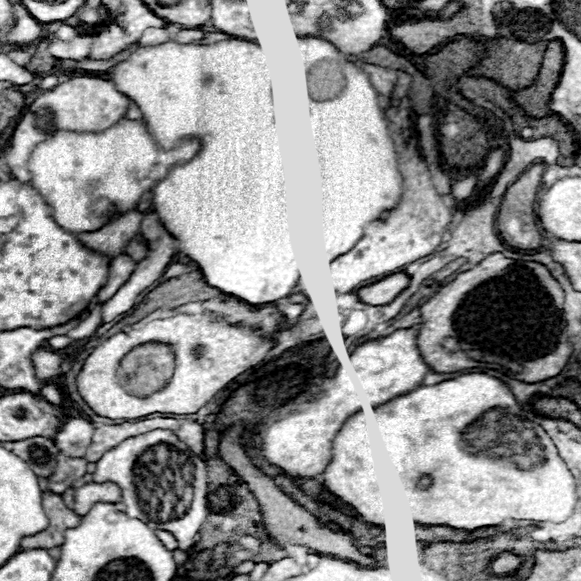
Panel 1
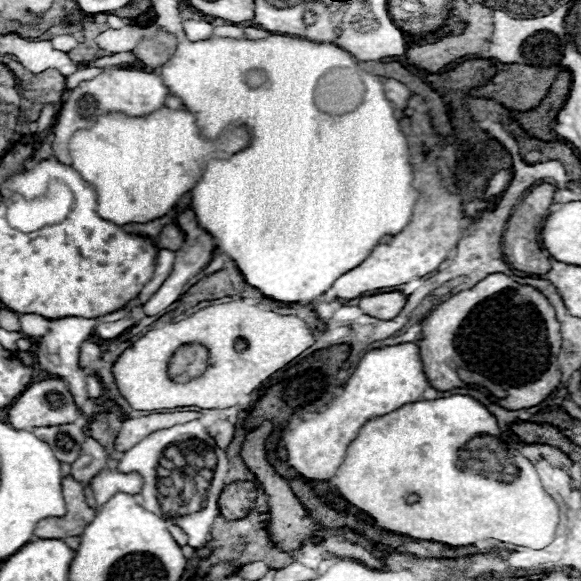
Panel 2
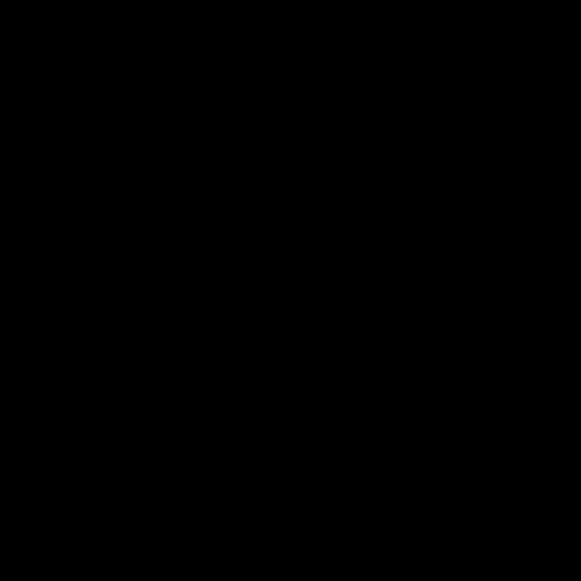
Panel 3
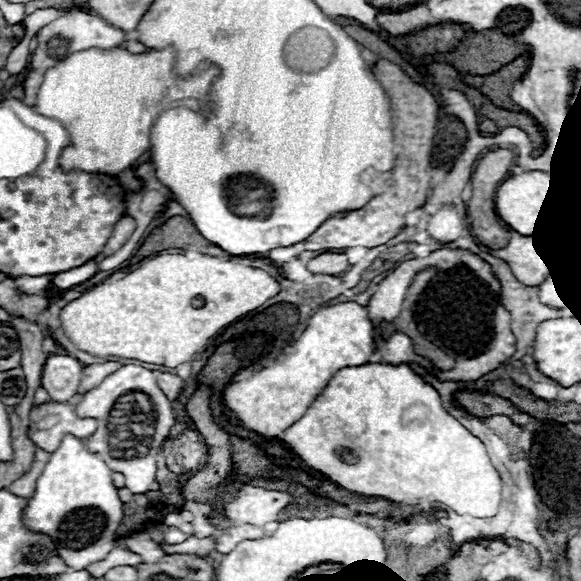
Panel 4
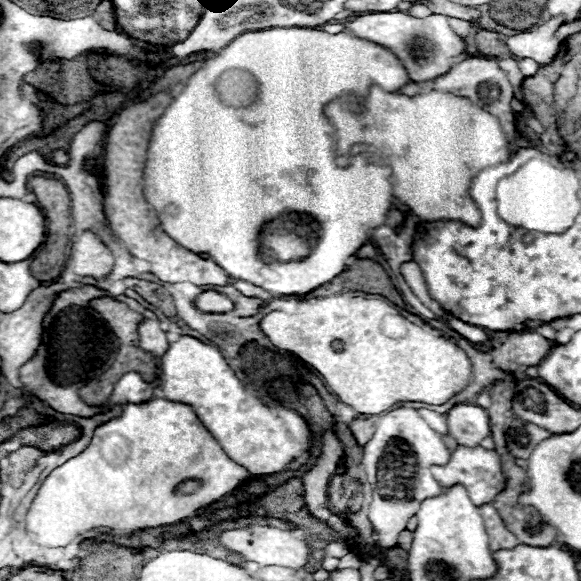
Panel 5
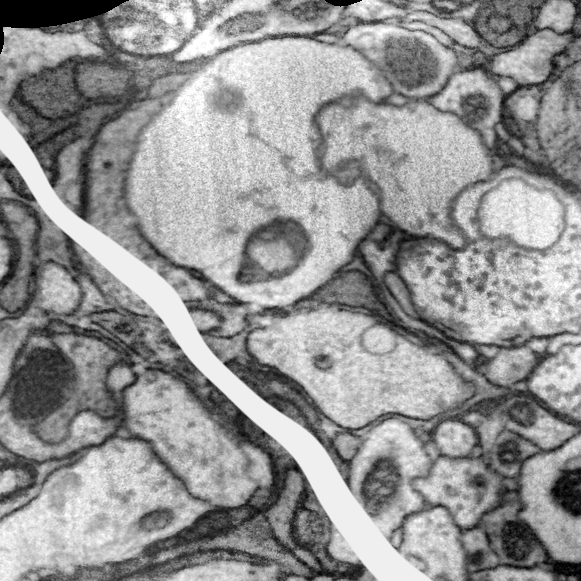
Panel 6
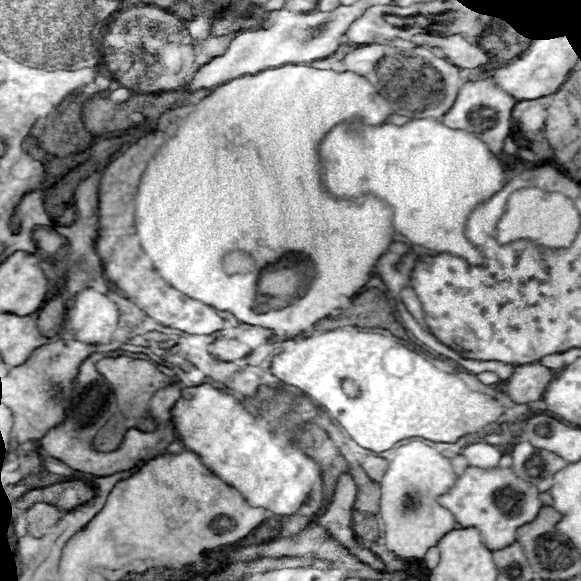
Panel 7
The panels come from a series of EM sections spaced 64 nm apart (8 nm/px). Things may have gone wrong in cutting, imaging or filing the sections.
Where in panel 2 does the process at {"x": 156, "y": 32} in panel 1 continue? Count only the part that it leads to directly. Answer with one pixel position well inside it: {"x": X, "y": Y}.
{"x": 194, "y": 30}

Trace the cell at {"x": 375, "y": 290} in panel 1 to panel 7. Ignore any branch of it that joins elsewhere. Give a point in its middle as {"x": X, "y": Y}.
{"x": 228, "y": 350}

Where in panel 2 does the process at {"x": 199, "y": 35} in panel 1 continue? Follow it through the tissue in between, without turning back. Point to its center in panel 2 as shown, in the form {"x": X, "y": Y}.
{"x": 231, "y": 32}

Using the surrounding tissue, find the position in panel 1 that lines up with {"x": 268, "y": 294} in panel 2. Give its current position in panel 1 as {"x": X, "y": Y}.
{"x": 230, "y": 295}

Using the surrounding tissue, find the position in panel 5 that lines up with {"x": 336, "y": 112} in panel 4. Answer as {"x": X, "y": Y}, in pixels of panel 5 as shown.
{"x": 208, "y": 150}

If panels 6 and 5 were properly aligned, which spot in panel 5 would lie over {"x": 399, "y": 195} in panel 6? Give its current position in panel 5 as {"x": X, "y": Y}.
{"x": 413, "y": 177}

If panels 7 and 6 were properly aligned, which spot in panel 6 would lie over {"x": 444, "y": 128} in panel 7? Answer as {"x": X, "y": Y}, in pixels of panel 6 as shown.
{"x": 437, "y": 110}

